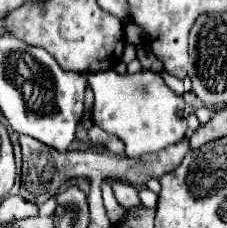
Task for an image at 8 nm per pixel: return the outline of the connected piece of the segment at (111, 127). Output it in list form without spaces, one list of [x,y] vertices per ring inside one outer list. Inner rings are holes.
[[[100,71],[88,75],[88,85],[94,91],[94,109],[92,109],[92,123],[102,127],[106,133],[120,137],[124,143],[126,157],[140,157],[146,153],[156,153],[160,149],[166,149],[168,145],[174,145],[176,141],[182,141],[188,135],[188,123],[182,117],[184,109],[184,97],[176,95],[162,79],[160,73],[154,71],[138,71],[134,75],[130,73],[116,73],[116,71]]]

